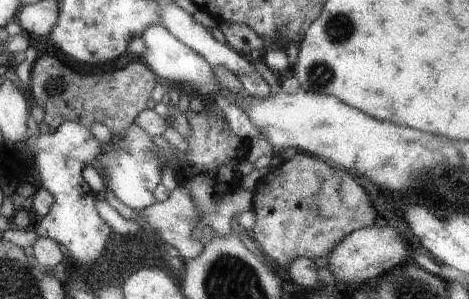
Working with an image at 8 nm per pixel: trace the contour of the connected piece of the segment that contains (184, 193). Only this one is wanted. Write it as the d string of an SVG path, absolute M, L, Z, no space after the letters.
M176 186L166 200L155 201L136 211L162 241L178 250L181 260L196 258L203 249L204 244L192 238L192 228L200 220L200 214L196 212L188 190Z

